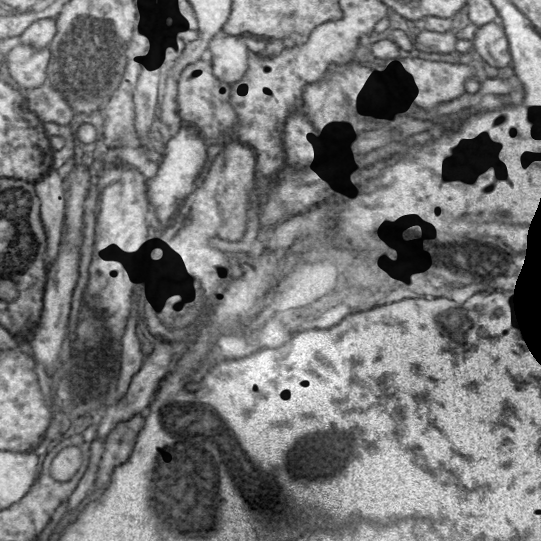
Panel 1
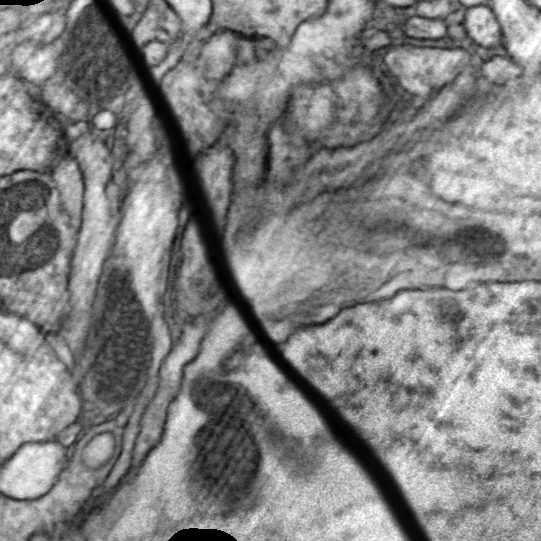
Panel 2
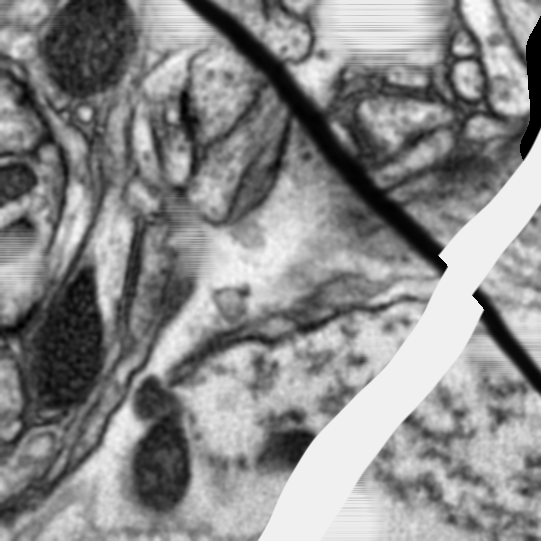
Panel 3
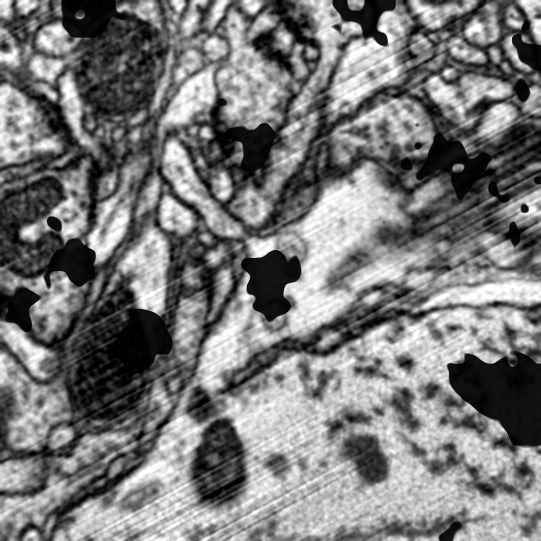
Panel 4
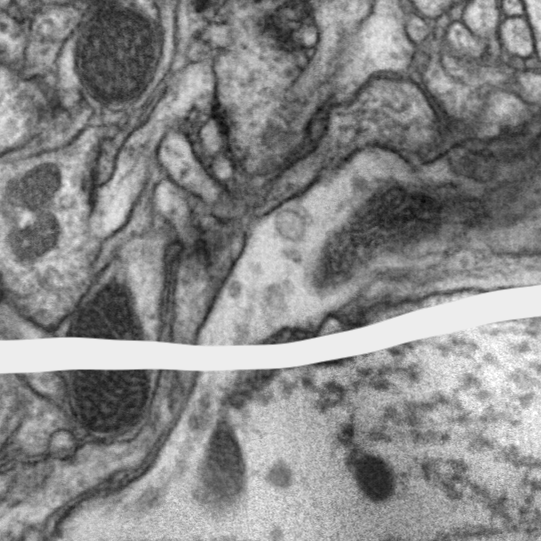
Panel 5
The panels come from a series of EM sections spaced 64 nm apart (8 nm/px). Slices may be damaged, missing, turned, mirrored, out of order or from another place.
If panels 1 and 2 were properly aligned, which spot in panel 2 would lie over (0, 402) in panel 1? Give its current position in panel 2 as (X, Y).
(27, 393)

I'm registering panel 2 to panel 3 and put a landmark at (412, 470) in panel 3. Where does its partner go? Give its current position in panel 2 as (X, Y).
(396, 426)

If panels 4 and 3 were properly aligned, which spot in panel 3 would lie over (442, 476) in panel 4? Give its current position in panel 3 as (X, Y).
(421, 514)

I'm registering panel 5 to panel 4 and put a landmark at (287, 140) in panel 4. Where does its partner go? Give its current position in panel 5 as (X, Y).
(285, 122)

